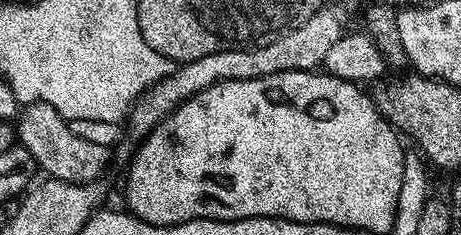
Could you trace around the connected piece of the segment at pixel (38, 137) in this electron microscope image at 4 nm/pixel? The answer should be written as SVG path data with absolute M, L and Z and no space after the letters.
M27 104L21 109L16 120L16 140L21 147L28 150L39 169L46 171L47 177L63 180L69 184L93 184L98 175L110 164L111 149L104 144L93 144L75 135L73 127L54 108L47 104Z

